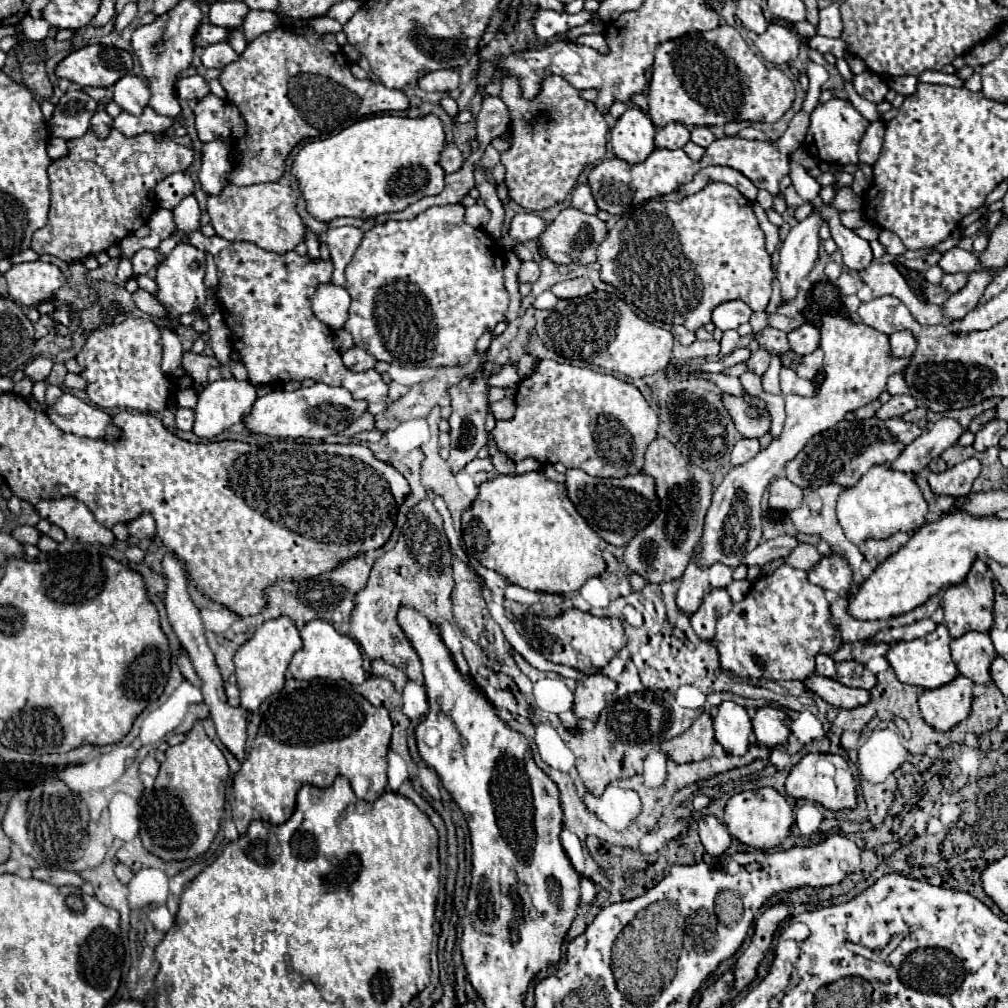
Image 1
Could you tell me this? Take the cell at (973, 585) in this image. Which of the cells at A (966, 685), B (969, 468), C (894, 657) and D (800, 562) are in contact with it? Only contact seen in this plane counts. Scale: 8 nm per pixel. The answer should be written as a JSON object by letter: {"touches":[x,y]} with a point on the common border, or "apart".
{"A":"apart","B":"apart","C":{"touches":[947,630]},"D":"apart"}

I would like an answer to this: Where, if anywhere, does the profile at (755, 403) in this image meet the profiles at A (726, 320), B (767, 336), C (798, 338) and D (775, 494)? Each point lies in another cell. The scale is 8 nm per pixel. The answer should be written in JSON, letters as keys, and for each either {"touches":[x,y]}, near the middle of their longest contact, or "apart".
{"A":"apart","B":"apart","C":"apart","D":"apart"}

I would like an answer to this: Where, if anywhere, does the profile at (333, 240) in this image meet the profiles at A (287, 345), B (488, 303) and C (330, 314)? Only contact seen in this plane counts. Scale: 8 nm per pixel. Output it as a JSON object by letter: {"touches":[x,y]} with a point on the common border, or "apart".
{"A":{"touches":[332,269]},"B":{"touches":[350,260]},"C":{"touches":[336,284]}}

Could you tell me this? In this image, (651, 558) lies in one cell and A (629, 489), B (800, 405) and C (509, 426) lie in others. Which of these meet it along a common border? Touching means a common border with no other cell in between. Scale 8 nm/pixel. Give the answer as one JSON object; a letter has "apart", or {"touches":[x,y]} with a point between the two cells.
{"A":{"touches":[658,510]},"B":{"touches":[703,520]},"C":{"touches":[645,453]}}

